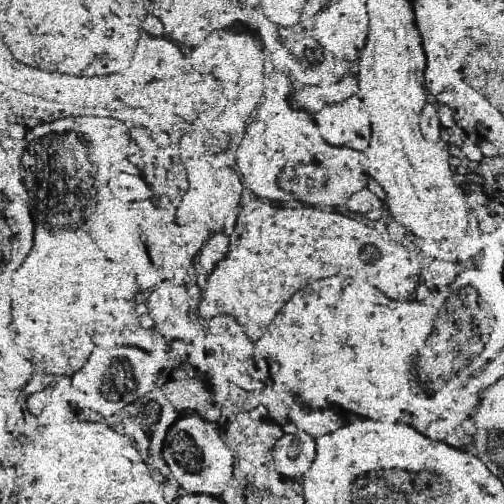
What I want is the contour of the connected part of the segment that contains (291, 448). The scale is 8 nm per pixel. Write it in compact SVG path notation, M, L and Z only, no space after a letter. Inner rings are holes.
M306 432L282 436L272 450L276 470L288 480L300 480L314 462L314 438Z

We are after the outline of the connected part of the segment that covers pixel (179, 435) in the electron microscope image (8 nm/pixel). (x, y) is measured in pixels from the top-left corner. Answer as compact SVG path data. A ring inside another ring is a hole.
M186 414L170 426L162 444L162 456L168 466L170 480L186 494L220 496L232 478L234 458L222 440L220 428L198 414Z

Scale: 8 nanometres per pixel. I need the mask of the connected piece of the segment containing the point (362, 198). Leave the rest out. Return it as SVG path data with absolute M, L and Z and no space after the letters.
M362 190L362 192L358 192L356 196L350 198L348 208L352 212L358 212L358 214L368 214L372 210L382 210L384 202L378 196L374 196L370 190Z

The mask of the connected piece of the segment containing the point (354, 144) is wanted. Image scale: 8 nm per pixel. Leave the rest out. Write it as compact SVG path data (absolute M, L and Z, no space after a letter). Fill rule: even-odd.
M350 98L338 106L328 106L316 114L314 120L320 136L328 144L354 152L364 152L368 148L370 122L358 98Z

